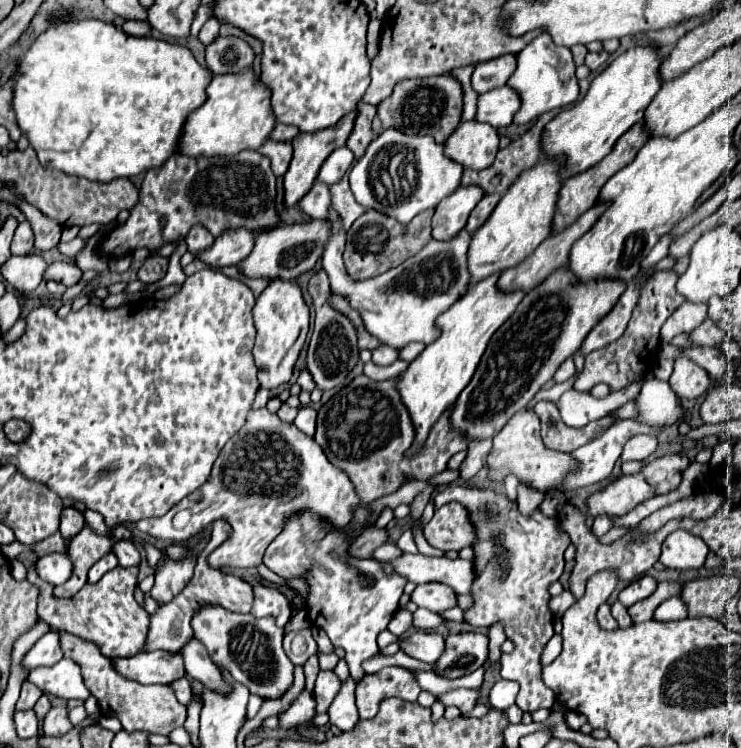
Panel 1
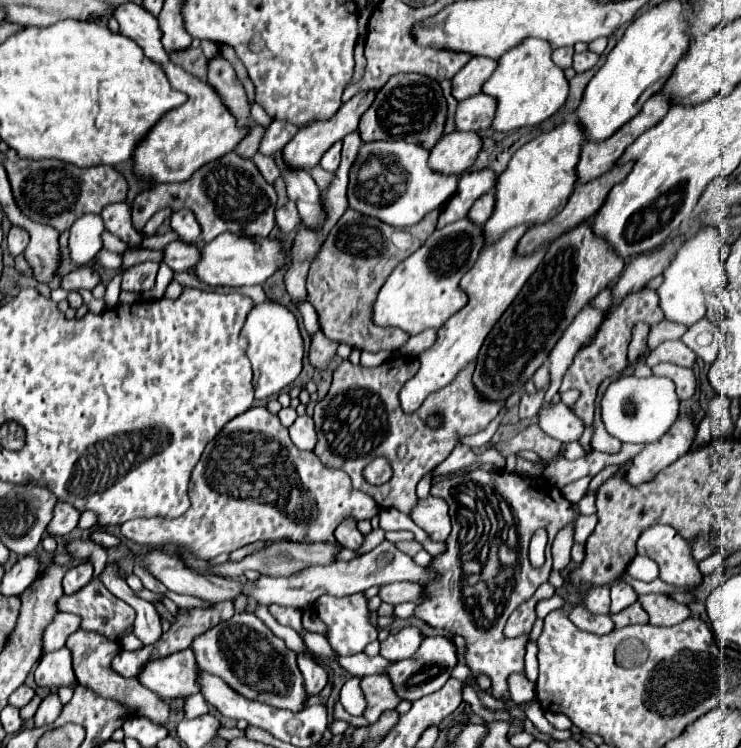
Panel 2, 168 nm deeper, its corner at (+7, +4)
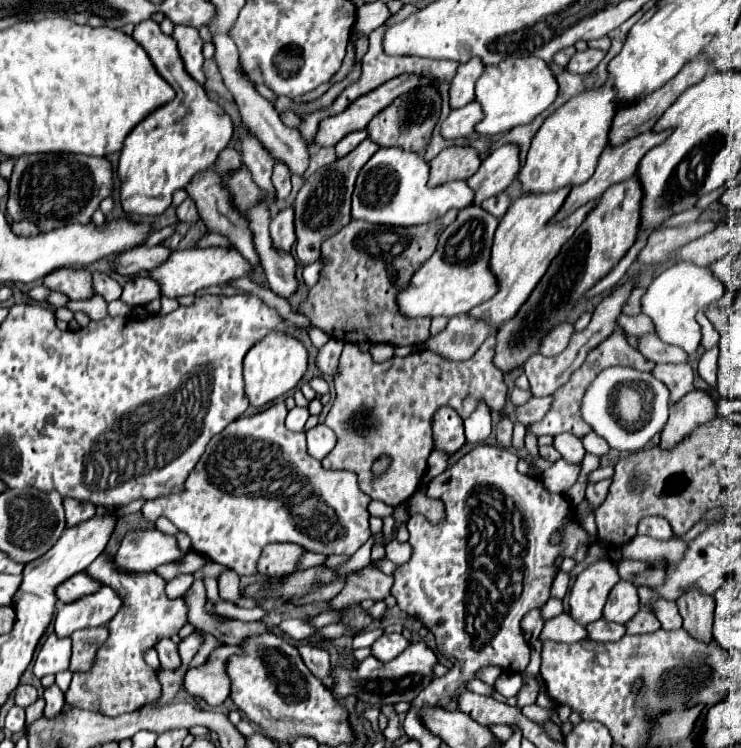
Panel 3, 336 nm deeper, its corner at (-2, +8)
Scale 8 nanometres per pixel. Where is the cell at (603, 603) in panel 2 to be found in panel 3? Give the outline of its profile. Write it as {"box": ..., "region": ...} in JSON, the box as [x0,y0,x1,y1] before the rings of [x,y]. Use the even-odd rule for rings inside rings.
{"box":[570,560,620,624],"region":[[[594,560],[590,570],[582,576],[578,574],[570,590],[570,616],[578,624],[590,624],[600,618],[600,610],[612,590],[620,580],[616,566],[610,560]]]}

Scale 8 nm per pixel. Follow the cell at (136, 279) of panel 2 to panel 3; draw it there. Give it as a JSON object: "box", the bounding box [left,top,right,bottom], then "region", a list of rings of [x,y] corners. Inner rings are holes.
{"box":[122,274,160,306],"region":[[[142,274],[140,278],[132,278],[132,282],[124,286],[124,294],[122,294],[122,300],[128,306],[146,306],[156,298],[160,298],[156,294],[156,284],[146,274]]]}

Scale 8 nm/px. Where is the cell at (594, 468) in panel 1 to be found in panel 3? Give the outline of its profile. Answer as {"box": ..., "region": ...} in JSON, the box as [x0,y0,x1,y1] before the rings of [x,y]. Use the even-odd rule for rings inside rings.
{"box":[540,460,580,494],"region":[[[558,460],[542,472],[540,480],[548,492],[564,494],[574,484],[578,474],[580,474],[580,466],[568,466],[568,462]]]}

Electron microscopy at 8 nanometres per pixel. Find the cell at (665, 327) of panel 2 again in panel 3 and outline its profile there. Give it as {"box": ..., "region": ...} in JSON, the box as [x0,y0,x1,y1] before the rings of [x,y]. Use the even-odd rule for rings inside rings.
{"box":[618,314,652,336],"region":[[[622,314],[618,318],[618,328],[622,328],[624,332],[628,332],[632,336],[640,336],[640,334],[652,332],[652,322],[648,322],[648,318],[644,318],[644,314],[638,314],[638,316]]]}

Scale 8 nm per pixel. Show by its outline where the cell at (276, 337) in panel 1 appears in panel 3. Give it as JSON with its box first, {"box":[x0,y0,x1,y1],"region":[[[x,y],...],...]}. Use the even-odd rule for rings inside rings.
{"box":[244,330,308,408],"region":[[[278,330],[268,334],[268,338],[258,342],[244,358],[246,398],[248,398],[250,406],[262,408],[264,404],[268,404],[268,402],[280,398],[282,394],[286,394],[288,390],[292,390],[304,376],[306,362],[308,362],[308,352],[302,346],[302,342],[288,336],[286,332],[278,332]]]}

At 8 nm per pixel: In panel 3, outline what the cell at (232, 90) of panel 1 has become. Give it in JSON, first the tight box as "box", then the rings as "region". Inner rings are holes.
{"box":[116,20,234,216],"region":[[[154,20],[136,26],[134,40],[146,50],[156,72],[174,88],[176,96],[150,112],[126,136],[116,170],[120,180],[120,204],[126,214],[158,216],[172,204],[172,194],[186,188],[196,172],[214,166],[218,154],[232,140],[234,124],[230,116],[206,96],[204,86],[196,86],[196,82],[184,74],[174,38],[162,34]]]}

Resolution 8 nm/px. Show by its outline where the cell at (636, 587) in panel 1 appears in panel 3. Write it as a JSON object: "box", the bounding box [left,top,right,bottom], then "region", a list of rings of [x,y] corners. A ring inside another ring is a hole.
{"box":[602,580,640,624],"region":[[[620,580],[608,594],[606,606],[602,610],[602,618],[606,622],[626,624],[638,610],[640,610],[638,590],[630,582]]]}

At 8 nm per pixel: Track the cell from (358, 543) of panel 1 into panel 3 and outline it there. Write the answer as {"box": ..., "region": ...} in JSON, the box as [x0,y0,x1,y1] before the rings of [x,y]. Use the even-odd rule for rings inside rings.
{"box":[256,544,304,576],"region":[[[268,544],[260,554],[256,570],[262,576],[278,576],[278,574],[294,572],[296,562],[302,554],[304,554],[304,550],[300,550],[300,546]]]}

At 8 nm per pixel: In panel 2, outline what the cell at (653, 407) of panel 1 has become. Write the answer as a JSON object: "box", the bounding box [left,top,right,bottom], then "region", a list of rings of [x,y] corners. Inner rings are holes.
{"box":[599,376,679,444],"region":[[[621,376],[617,382],[607,386],[599,404],[599,412],[611,436],[619,438],[621,442],[649,444],[657,442],[679,418],[679,398],[675,394],[675,384],[671,384],[669,378]]]}

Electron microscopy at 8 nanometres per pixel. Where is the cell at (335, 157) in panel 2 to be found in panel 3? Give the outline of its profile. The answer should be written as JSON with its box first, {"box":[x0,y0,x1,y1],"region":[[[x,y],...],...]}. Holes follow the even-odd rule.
{"box":[336,130,366,158],"region":[[[366,130],[350,132],[348,136],[344,136],[344,138],[336,144],[336,154],[338,154],[338,158],[340,158],[340,156],[346,156],[348,152],[352,152],[352,148],[356,148],[364,138],[366,138]]]}

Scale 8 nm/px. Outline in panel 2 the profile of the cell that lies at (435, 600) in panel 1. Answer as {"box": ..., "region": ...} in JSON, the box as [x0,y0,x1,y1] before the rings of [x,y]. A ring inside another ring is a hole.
{"box":[379,582,423,604],"region":[[[395,582],[387,584],[379,590],[379,596],[383,602],[389,604],[403,604],[403,602],[415,602],[421,598],[423,588],[415,582]]]}

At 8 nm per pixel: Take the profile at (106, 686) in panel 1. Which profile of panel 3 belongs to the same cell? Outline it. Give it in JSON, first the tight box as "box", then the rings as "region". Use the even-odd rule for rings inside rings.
{"box":[70,626,108,670],"region":[[[104,626],[100,628],[84,628],[78,630],[70,636],[72,640],[72,660],[70,660],[70,670],[88,670],[92,668],[94,654],[100,648],[100,642],[108,638],[108,630]]]}

